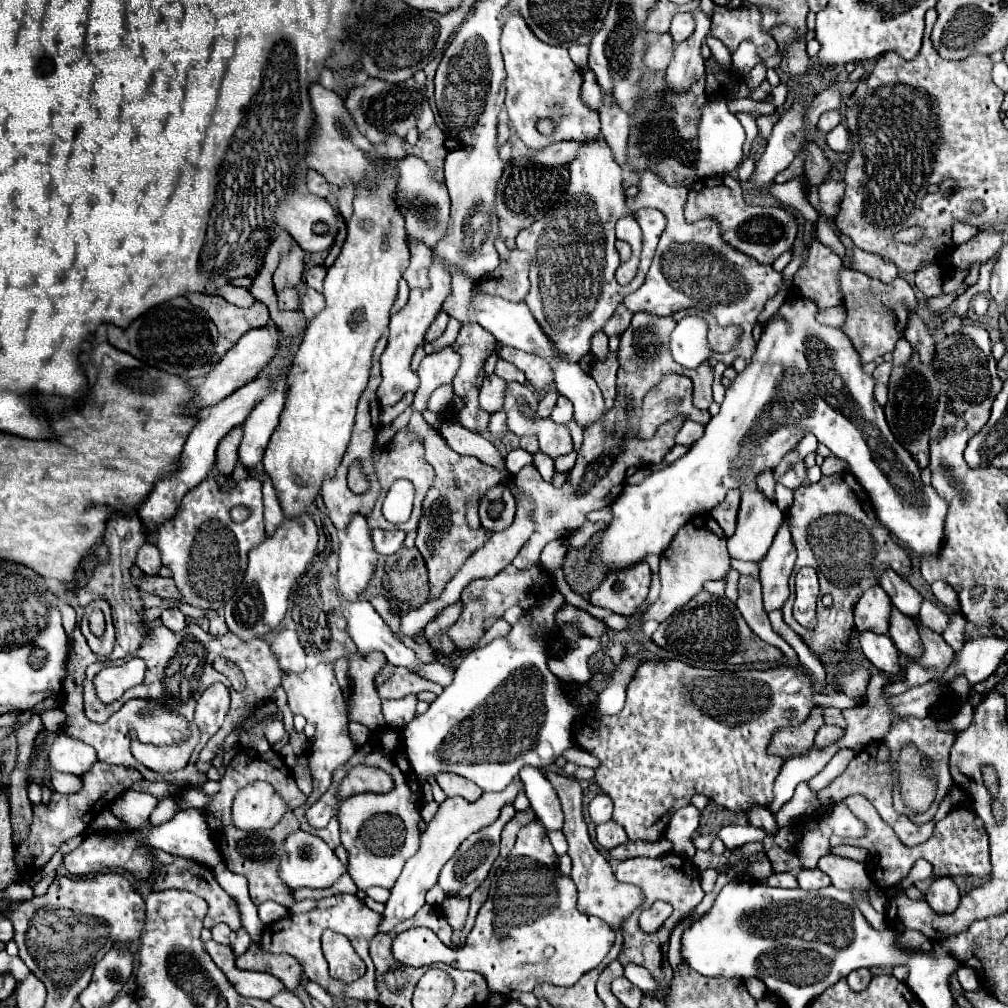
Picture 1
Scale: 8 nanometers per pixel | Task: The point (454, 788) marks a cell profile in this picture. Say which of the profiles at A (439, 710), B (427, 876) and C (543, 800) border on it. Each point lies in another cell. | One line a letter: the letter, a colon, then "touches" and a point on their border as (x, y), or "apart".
A: touches (462, 777)
B: touches (465, 798)
C: apart

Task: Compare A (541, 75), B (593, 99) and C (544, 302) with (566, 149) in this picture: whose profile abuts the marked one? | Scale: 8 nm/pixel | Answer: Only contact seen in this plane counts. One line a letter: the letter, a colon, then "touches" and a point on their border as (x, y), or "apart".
A: touches (561, 141)
B: apart
C: touches (577, 154)

